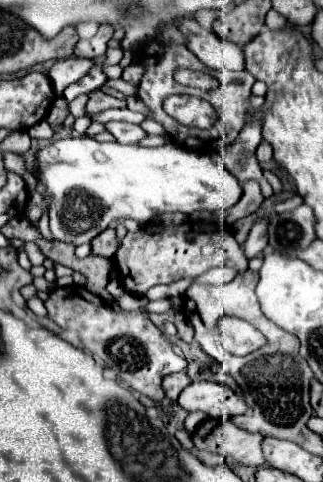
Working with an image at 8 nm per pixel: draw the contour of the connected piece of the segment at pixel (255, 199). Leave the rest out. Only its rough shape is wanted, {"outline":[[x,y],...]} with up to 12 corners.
{"outline":[[244,182],[236,206],[224,212],[232,226],[264,202],[258,182]]}

